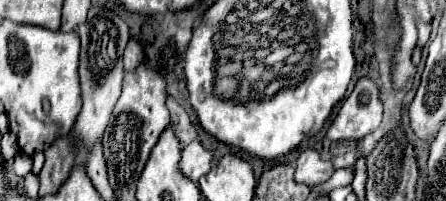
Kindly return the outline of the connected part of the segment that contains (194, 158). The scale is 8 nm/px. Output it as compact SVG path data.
M198 140L182 148L178 172L182 172L184 178L196 182L200 176L210 172L210 168L212 168L212 152L206 150Z

